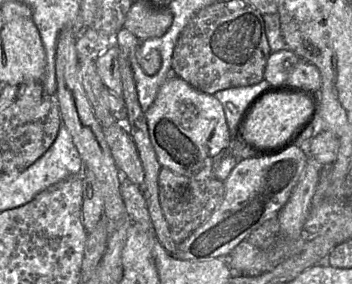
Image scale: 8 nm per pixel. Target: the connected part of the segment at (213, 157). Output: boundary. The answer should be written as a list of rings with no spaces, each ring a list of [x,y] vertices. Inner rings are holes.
[[[172,73],[160,86],[145,117],[161,167],[198,181],[214,177],[214,164],[229,149],[232,141],[224,109],[214,95],[195,89]]]

